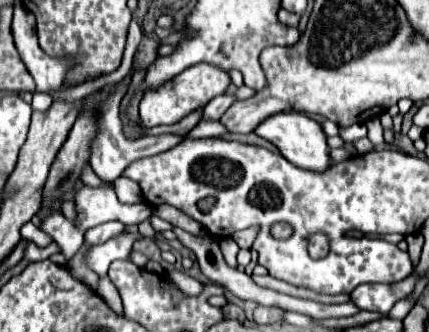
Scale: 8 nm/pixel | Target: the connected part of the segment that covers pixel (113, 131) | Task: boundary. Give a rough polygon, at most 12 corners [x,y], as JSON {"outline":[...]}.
{"outline":[[121,85],[99,111],[91,167],[113,183],[137,159],[163,153],[181,135],[125,139]]}

